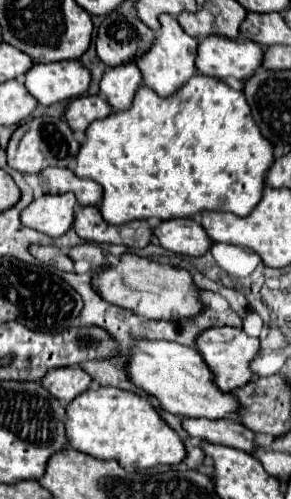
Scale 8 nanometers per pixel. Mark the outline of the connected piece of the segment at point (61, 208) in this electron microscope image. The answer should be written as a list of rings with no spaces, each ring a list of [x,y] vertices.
[[[42,195],[34,199],[22,211],[22,223],[30,229],[46,233],[48,237],[62,237],[72,229],[76,215],[76,197],[64,195]]]

